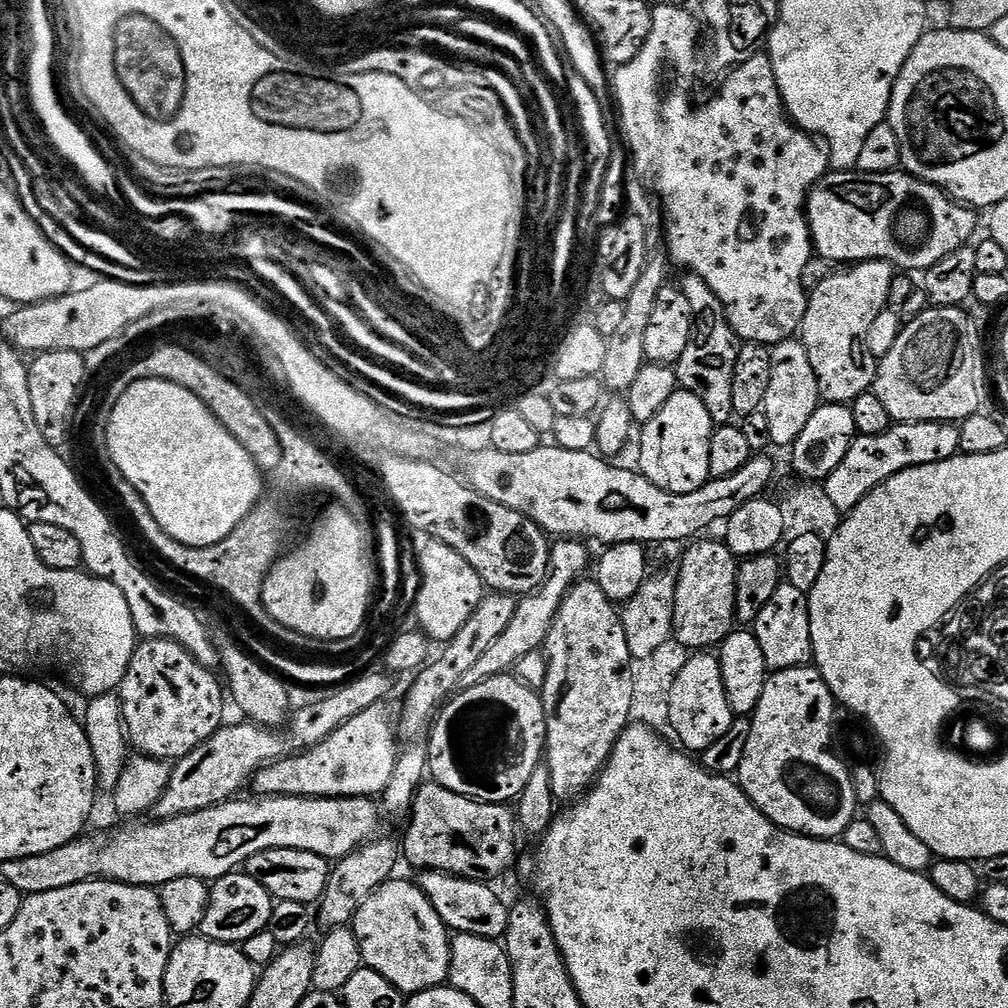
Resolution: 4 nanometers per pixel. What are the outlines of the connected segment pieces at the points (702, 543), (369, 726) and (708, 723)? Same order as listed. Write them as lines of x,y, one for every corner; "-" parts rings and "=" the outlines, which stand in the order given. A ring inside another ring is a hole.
697,538
687,545
676,573
674,622
672,634
683,648
712,650
737,627
736,583
740,569
738,558
723,539
=
387,703
370,706
370,710
362,710
350,722
338,726
338,730
331,732
325,740
315,744
299,754
286,756
282,760
273,760
265,768
257,770
250,781
250,788
257,797
266,796
301,796
302,798
334,798
335,796
362,796
376,798
383,793
386,782
394,774
398,755
398,728
394,720
394,712
388,709
=
712,654
689,655
686,666
682,666
678,678
674,678
674,690
670,690
670,722
674,736
681,740
679,743
689,753
702,754
714,746
726,730
730,730
733,719
734,714
730,710
730,702
726,702
726,690
722,686
719,659

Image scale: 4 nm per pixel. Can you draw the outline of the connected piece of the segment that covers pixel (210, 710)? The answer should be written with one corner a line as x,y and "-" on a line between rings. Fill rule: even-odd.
159,638
141,639
130,658
126,678
118,689
124,711
124,727
131,747
155,760
175,762
189,756
198,745
210,739
224,724
223,710
226,707
226,688
216,674
213,669
201,666
178,642

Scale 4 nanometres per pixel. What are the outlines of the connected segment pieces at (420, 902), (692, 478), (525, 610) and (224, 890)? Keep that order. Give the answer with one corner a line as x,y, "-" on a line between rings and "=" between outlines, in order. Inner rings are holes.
393,878
386,881
352,919
352,933
358,938
363,967
386,978
399,992
411,994
427,988
439,988
448,979
452,936
438,918
438,910
415,883
=
678,390
672,395
670,402
666,402
666,406
662,406
662,410
658,410
658,414
654,414
654,418
650,418
650,422
646,422
639,429
640,464
638,464
638,471
647,480
654,482
654,486
662,486
662,490
670,494
694,494
694,490
707,484
710,479
710,438
713,431
714,425
710,414
706,414
706,406
702,406
702,402
694,398
694,394
=
560,538
551,545
552,553
548,563
548,573
542,586
538,586
534,591
528,592
516,600
514,618
510,620
506,630
502,630
502,634
498,634
498,638
489,646
486,654
482,654
482,658
478,658
477,664
466,673
463,682
464,688
473,688
495,676
511,673
516,664
522,662
522,658
526,658
526,654
543,649
546,638
550,634
550,626
554,626
554,618
558,614
566,594
575,584
580,583
582,577
587,573
584,572
587,568
589,571
588,548
587,543
576,538
=
237,870
226,874
209,887
206,915
202,917
199,935
214,942
243,946
246,938
254,938
254,934
267,929
273,903
266,886
262,886
262,882
254,882
247,871

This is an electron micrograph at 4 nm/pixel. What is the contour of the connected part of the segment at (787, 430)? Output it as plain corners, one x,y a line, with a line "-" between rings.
798,338
783,340
772,348
770,358
770,387
766,394
763,412
770,422
770,438
778,449
791,449
792,443
802,434
806,422
810,422
810,414
820,407
822,397
818,378
814,378
814,366
810,366
810,354
806,354
806,346

